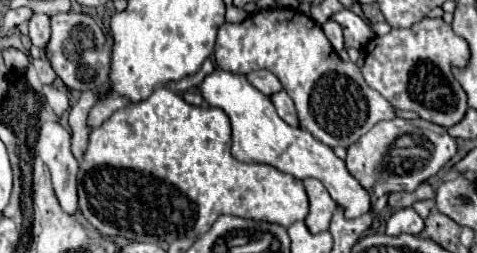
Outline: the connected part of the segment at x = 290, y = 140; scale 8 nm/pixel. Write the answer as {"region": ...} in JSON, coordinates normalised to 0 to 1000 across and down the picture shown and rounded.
{"region":[[[453,273],[423,320],[415,352],[440,423],[461,423],[482,462],[491,628],[507,644],[558,644],[625,708],[658,700],[675,715],[692,779],[721,826],[725,866],[746,866],[780,826],[776,763],[725,668],[725,644],[709,628],[688,573],[662,557],[642,510],[608,502],[600,478],[591,478],[574,415],[566,415],[566,391],[541,352],[532,352],[512,296]]]}

